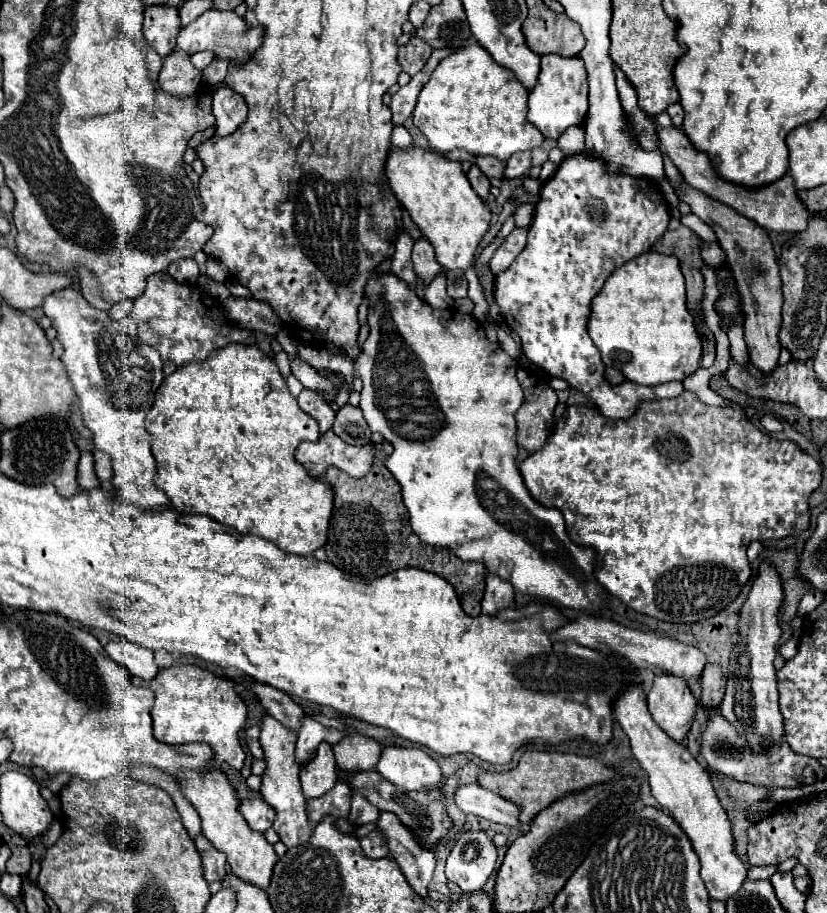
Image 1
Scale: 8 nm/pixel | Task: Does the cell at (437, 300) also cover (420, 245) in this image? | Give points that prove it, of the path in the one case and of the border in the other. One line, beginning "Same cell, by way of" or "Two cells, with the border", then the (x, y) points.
Two cells, with the border (425, 287), (429, 286), (429, 284), (436, 277), (438, 277), (440, 273), (443, 272)

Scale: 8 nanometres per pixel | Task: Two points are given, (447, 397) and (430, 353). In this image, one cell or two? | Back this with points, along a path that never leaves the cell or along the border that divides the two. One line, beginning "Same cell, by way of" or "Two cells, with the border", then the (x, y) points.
Same cell, by way of (436, 376)

